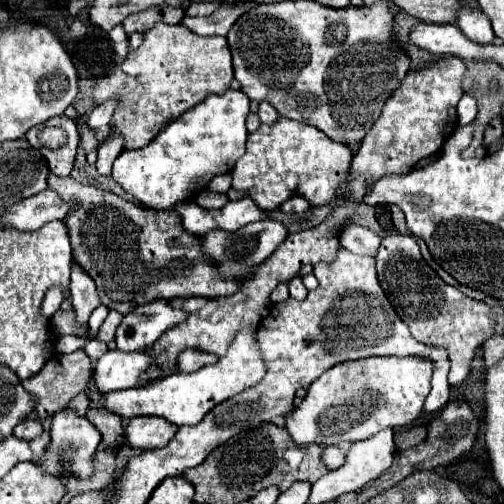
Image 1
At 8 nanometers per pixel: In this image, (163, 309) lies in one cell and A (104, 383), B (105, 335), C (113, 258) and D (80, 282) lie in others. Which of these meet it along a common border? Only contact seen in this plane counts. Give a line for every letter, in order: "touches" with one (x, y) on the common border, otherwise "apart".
A: touches (130, 351)
B: touches (116, 328)
C: touches (145, 303)
D: apart

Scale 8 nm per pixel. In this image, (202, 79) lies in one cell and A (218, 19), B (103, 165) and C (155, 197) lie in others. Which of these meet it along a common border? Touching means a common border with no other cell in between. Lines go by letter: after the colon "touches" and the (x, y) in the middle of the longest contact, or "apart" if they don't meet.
A: touches (200, 35)
B: touches (119, 136)
C: touches (175, 119)

